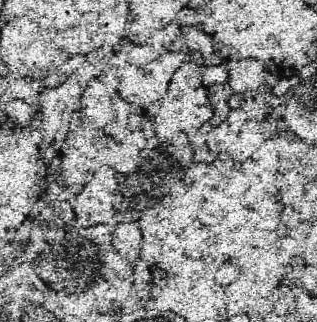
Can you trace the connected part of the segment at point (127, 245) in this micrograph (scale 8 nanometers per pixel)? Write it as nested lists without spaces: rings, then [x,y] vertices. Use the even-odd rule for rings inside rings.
[[[114,223],[114,237],[112,245],[118,249],[118,253],[134,261],[140,255],[140,245],[142,245],[142,233],[136,223]]]

